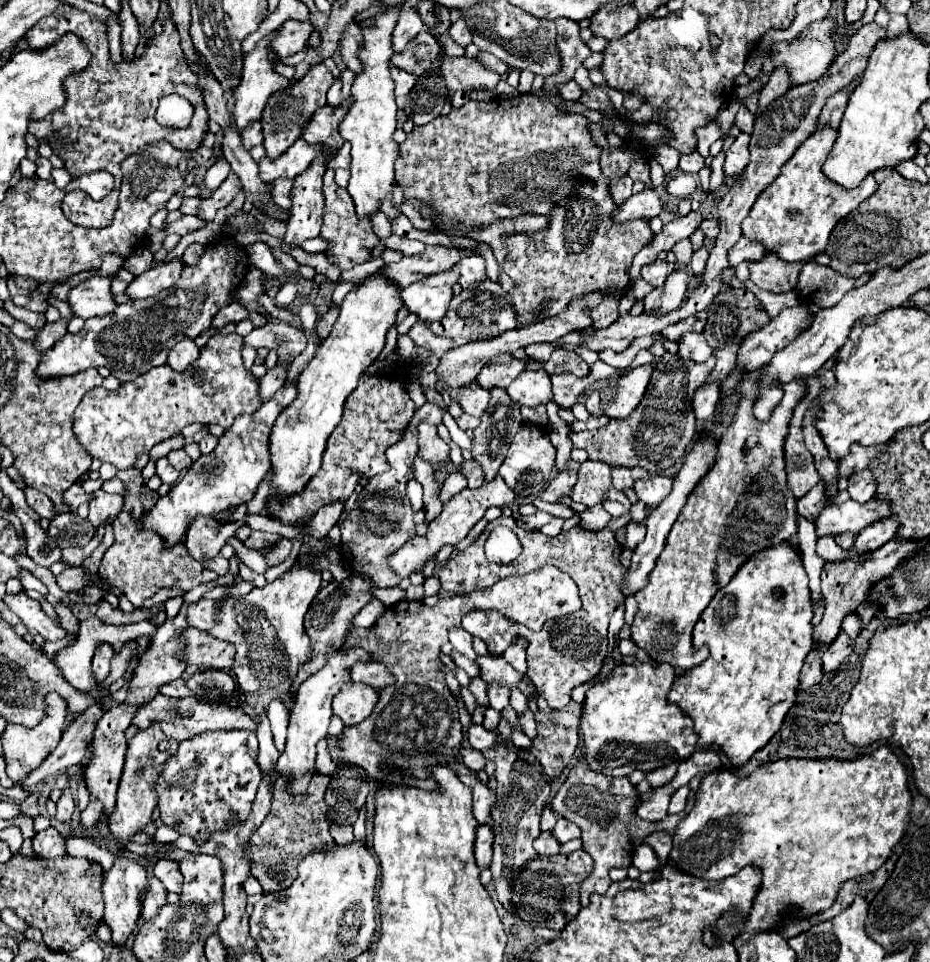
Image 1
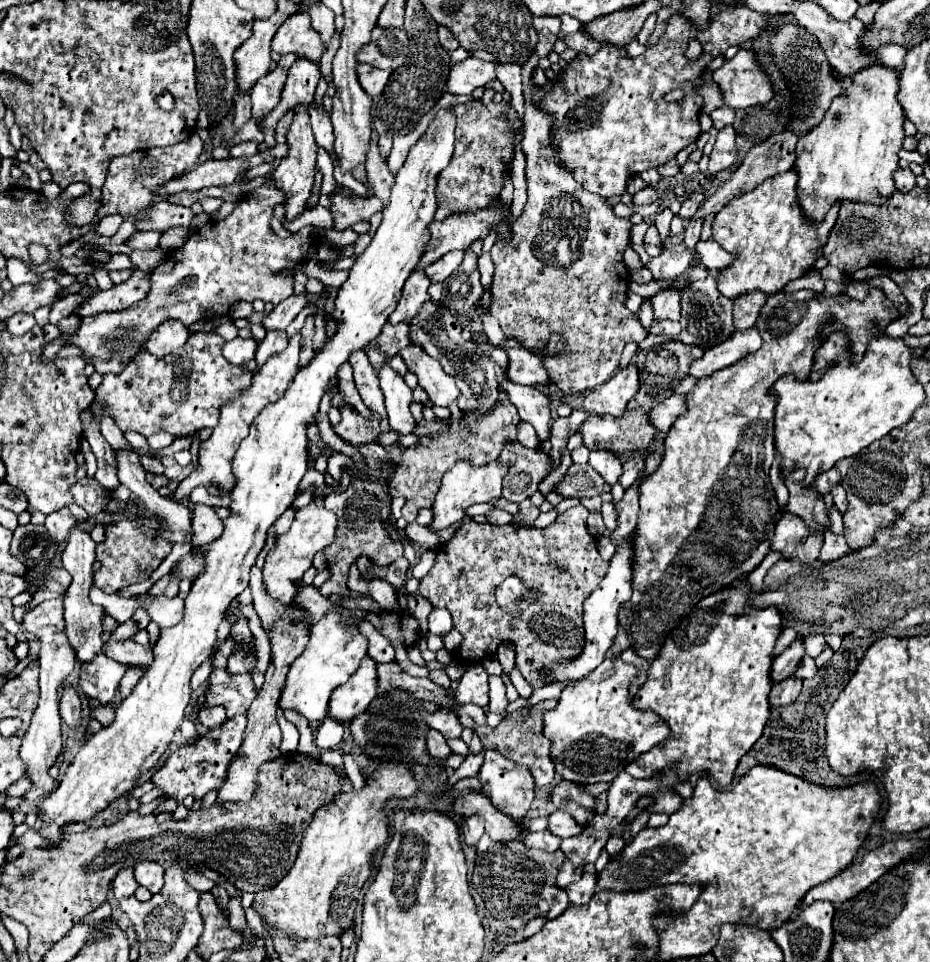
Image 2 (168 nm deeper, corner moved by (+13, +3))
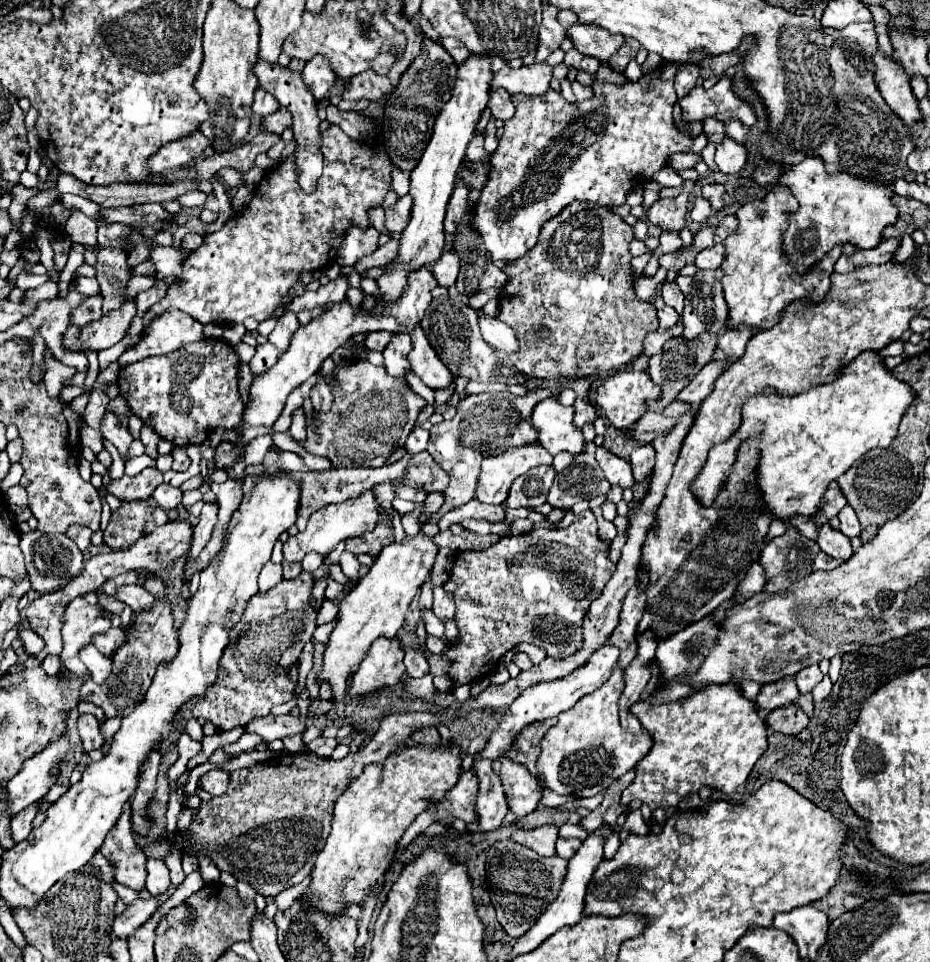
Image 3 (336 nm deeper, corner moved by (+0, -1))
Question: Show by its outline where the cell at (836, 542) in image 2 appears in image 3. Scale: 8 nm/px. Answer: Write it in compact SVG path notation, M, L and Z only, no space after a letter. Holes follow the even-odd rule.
M819 552L815 562L813 562L813 570L833 570L841 564L841 560L835 560L835 558L829 558L825 552Z

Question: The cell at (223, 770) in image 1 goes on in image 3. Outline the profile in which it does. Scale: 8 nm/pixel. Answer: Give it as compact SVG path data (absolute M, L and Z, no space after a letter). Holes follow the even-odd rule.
M269 716L269 718L257 718L257 722L251 722L245 726L249 734L259 734L265 742L271 742L275 738L285 738L291 734L303 734L307 728L307 718L303 716Z

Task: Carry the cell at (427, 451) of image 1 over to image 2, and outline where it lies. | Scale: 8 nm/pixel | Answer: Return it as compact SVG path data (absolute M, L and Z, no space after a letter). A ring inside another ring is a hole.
M388 364L380 370L380 388L386 398L386 412L390 418L390 428L402 438L416 430L416 420L410 412L412 404L412 390L404 382L404 378L394 372Z

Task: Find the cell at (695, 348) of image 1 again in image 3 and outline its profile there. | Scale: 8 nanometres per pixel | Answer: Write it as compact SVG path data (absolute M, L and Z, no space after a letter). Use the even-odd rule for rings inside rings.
M663 306L663 308L659 308L657 310L657 314L659 314L659 324L661 324L661 328L671 328L675 322L677 322L677 318L679 318L679 314L671 308L671 306Z

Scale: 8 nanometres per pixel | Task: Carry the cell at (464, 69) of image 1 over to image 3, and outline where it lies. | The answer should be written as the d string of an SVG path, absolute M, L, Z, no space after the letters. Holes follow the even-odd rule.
M523 64L519 70L505 66L499 74L495 74L491 88L505 88L509 94L545 94L549 90L549 82L553 76L553 68L549 64Z

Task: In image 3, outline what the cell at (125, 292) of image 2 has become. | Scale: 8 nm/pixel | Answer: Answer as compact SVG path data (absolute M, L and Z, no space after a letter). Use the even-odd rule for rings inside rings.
M125 302L117 314L101 316L89 330L73 330L73 326L67 328L63 336L63 348L69 352L81 352L81 350L105 350L117 344L129 330L131 320L135 318L135 304Z

